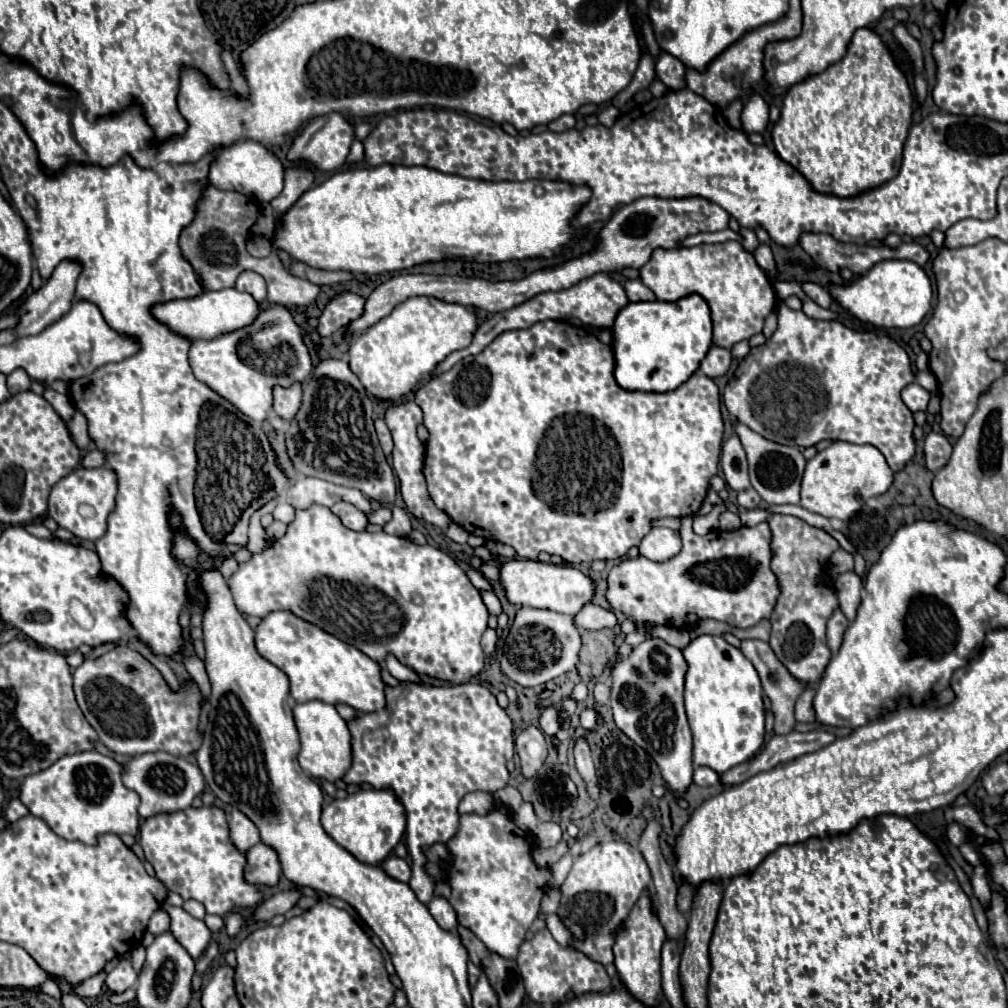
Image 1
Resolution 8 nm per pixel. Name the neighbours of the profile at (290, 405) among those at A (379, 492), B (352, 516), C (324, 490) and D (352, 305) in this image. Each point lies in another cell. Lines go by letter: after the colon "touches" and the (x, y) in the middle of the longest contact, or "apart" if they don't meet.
A: touches (300, 404)
B: apart
C: apart
D: apart

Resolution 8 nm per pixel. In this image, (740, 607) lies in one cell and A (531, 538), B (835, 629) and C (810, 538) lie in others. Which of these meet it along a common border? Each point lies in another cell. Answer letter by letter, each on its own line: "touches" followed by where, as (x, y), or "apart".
A: touches (620, 559)
B: apart
C: touches (772, 569)

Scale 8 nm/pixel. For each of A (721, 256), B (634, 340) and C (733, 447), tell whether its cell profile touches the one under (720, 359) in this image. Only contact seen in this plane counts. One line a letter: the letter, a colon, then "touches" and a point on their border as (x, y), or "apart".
A: touches (721, 347)
B: touches (703, 358)
C: apart

